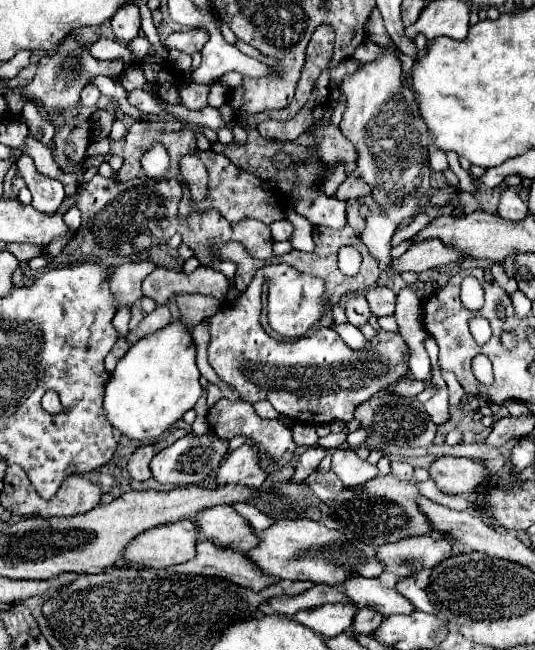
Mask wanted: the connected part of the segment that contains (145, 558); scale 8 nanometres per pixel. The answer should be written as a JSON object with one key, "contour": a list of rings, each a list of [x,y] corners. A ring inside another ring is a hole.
{"contour":[[[178,520],[174,524],[142,532],[128,544],[124,556],[128,562],[142,564],[146,568],[168,568],[192,560],[198,542],[200,532],[196,522]]]}

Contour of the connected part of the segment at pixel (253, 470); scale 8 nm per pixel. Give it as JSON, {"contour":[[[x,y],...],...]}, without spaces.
{"contour":[[[240,446],[228,454],[216,474],[216,484],[240,484],[240,486],[262,486],[266,480],[264,470],[258,466],[258,454],[254,448]]]}

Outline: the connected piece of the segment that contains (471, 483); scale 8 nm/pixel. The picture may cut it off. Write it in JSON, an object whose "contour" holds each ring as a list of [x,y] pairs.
{"contour":[[[442,456],[428,470],[438,488],[446,494],[476,492],[480,484],[486,484],[492,478],[492,472],[484,466],[484,462],[468,458]]]}

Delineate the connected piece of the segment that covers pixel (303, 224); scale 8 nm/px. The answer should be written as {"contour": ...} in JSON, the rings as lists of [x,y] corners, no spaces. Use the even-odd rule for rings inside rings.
{"contour":[[[286,208],[286,220],[294,224],[294,234],[290,238],[292,246],[296,250],[304,250],[304,252],[312,252],[314,250],[314,240],[312,240],[312,224],[308,220],[304,220],[302,216],[298,216],[296,212],[292,212],[290,208]]]}

